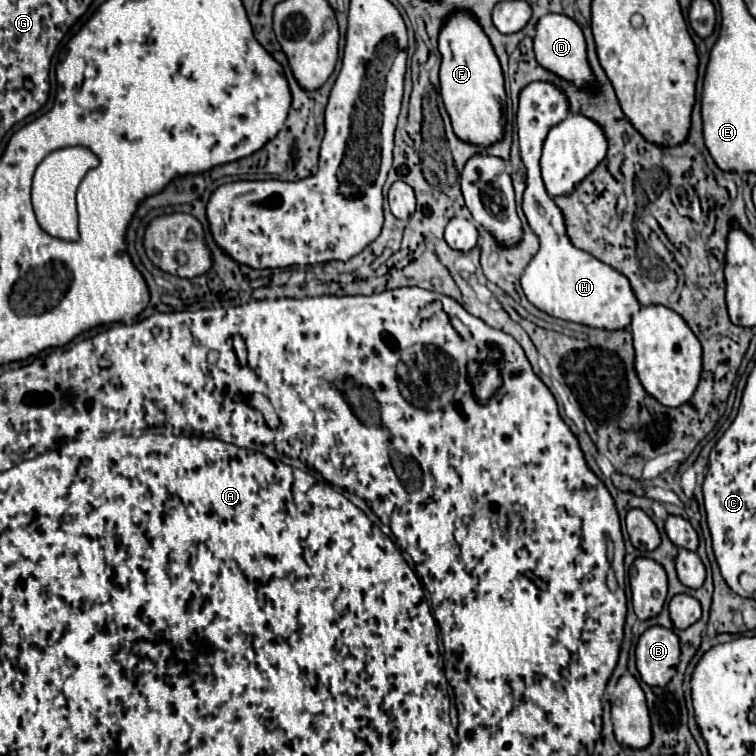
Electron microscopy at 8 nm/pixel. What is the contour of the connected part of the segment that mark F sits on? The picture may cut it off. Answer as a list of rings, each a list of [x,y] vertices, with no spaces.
[[[455,13],[439,33],[439,51],[443,57],[443,61],[441,61],[441,97],[445,103],[445,109],[451,117],[453,133],[461,141],[473,143],[477,147],[489,147],[489,145],[501,141],[503,133],[505,133],[505,125],[501,123],[501,117],[503,117],[501,101],[505,101],[507,95],[505,95],[505,87],[503,87],[503,71],[501,71],[499,59],[497,59],[489,39],[485,37],[483,29],[477,25],[477,21],[473,21],[473,17],[469,17],[469,13]]]

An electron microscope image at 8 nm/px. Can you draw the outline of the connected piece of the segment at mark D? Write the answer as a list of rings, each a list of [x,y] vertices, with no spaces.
[[[545,15],[541,17],[541,21],[537,23],[537,35],[535,35],[535,57],[539,61],[541,67],[545,67],[547,71],[555,73],[557,77],[571,81],[575,87],[585,87],[591,89],[595,85],[591,85],[595,81],[595,75],[589,67],[587,61],[587,45],[585,45],[585,37],[581,27],[565,17],[565,15]]]

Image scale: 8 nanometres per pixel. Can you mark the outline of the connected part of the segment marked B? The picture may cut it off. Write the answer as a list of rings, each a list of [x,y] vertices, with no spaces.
[[[649,627],[637,641],[635,659],[641,681],[651,687],[665,687],[679,663],[679,639],[671,629]]]

